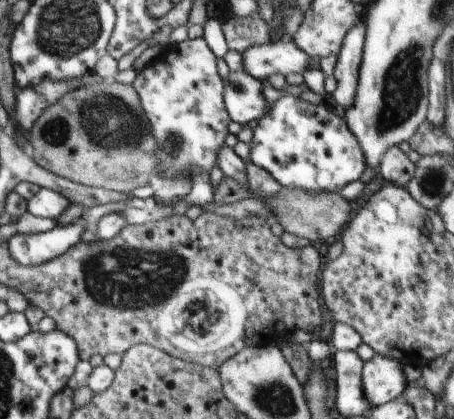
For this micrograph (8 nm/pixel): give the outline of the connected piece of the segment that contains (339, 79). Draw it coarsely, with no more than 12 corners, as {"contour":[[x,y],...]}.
{"contour":[[363,18],[345,34],[331,95],[343,109],[354,100],[366,31]]}

